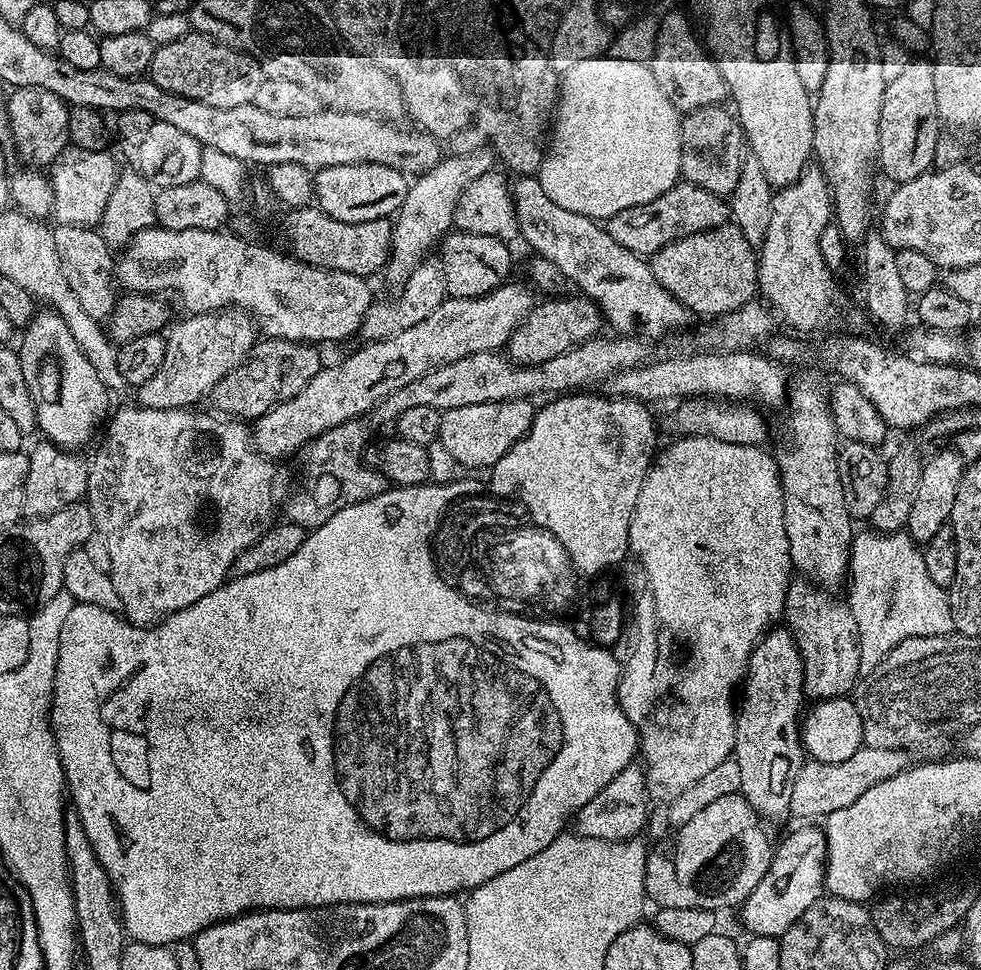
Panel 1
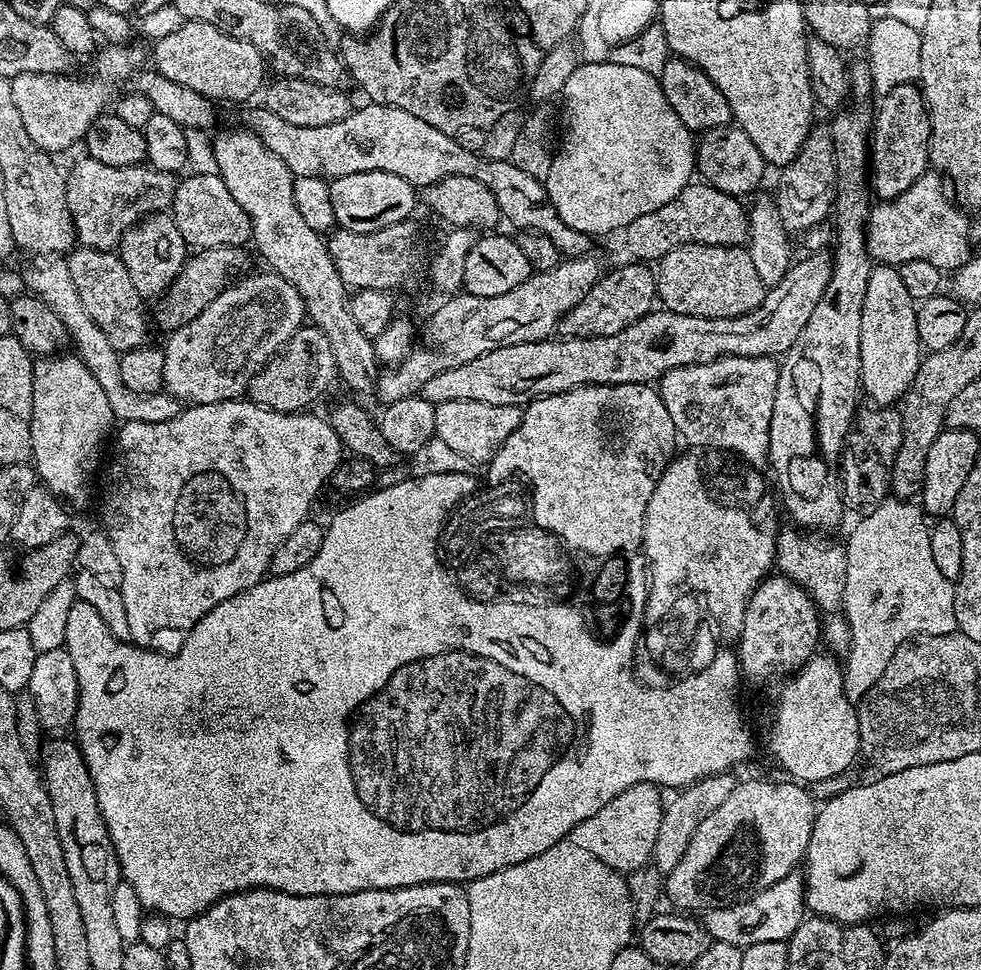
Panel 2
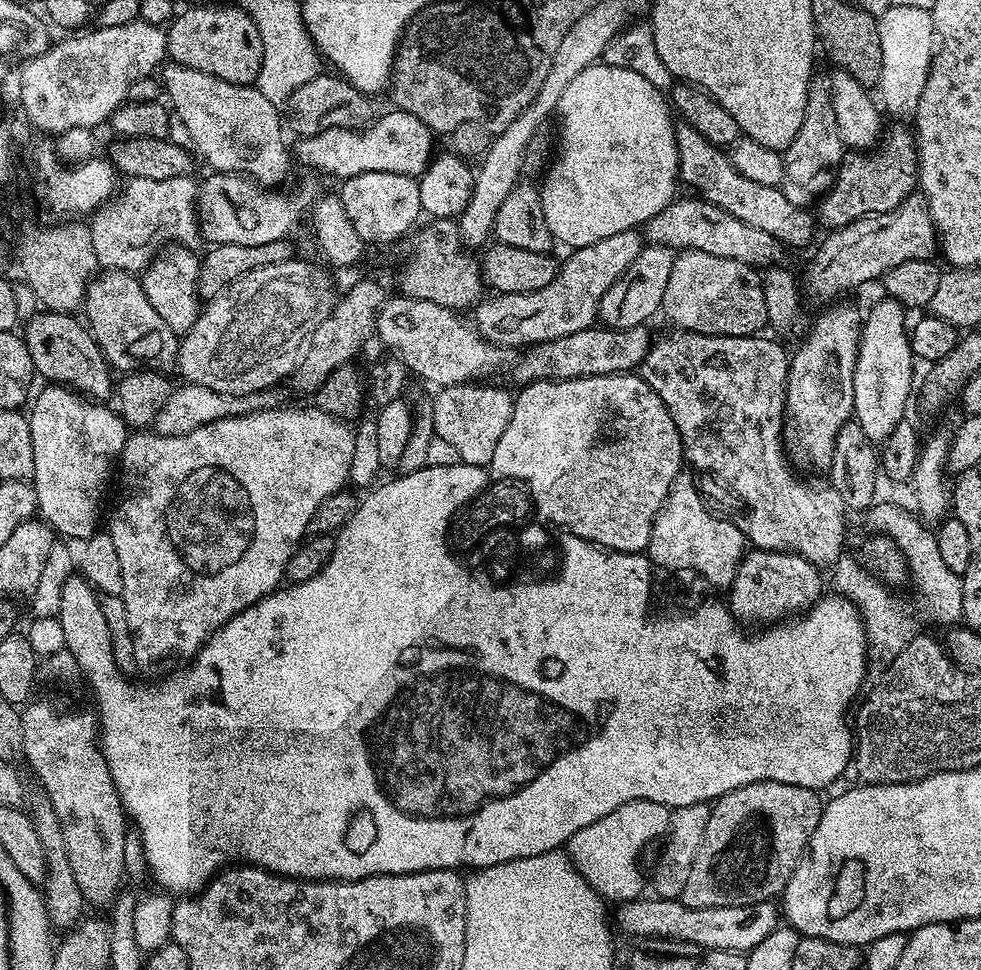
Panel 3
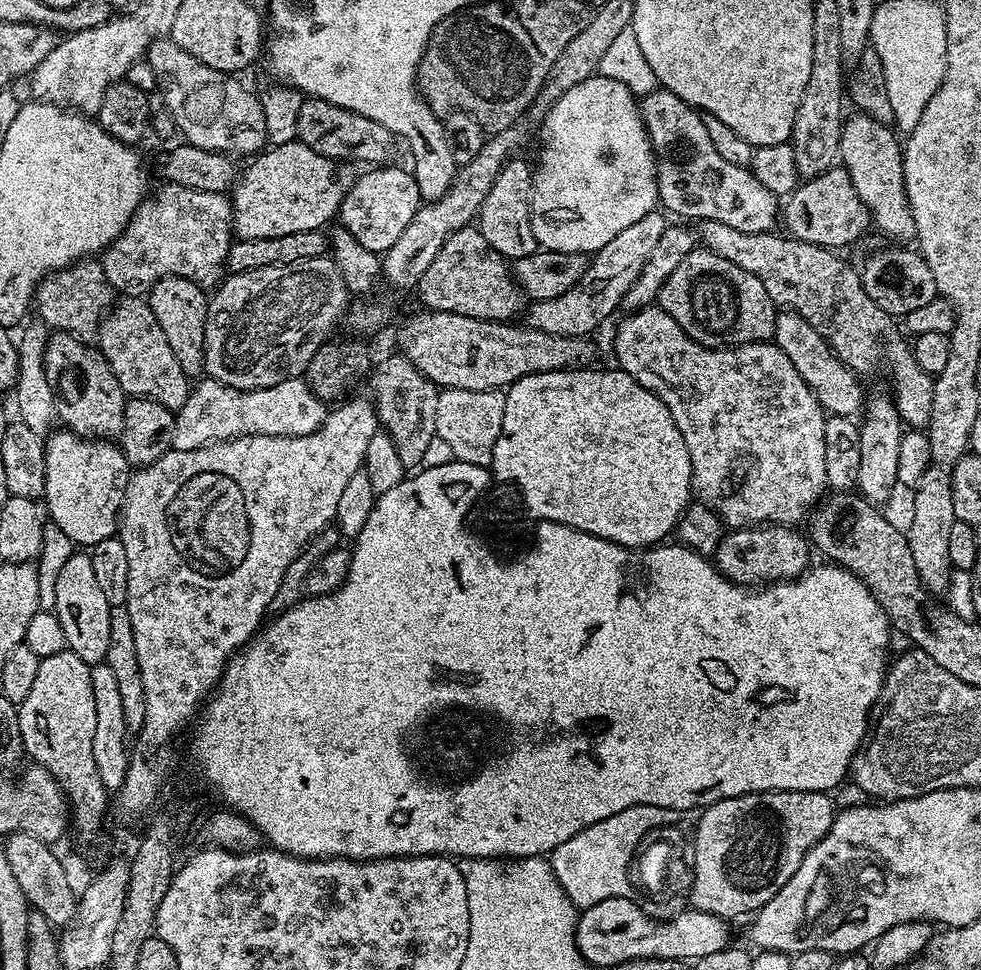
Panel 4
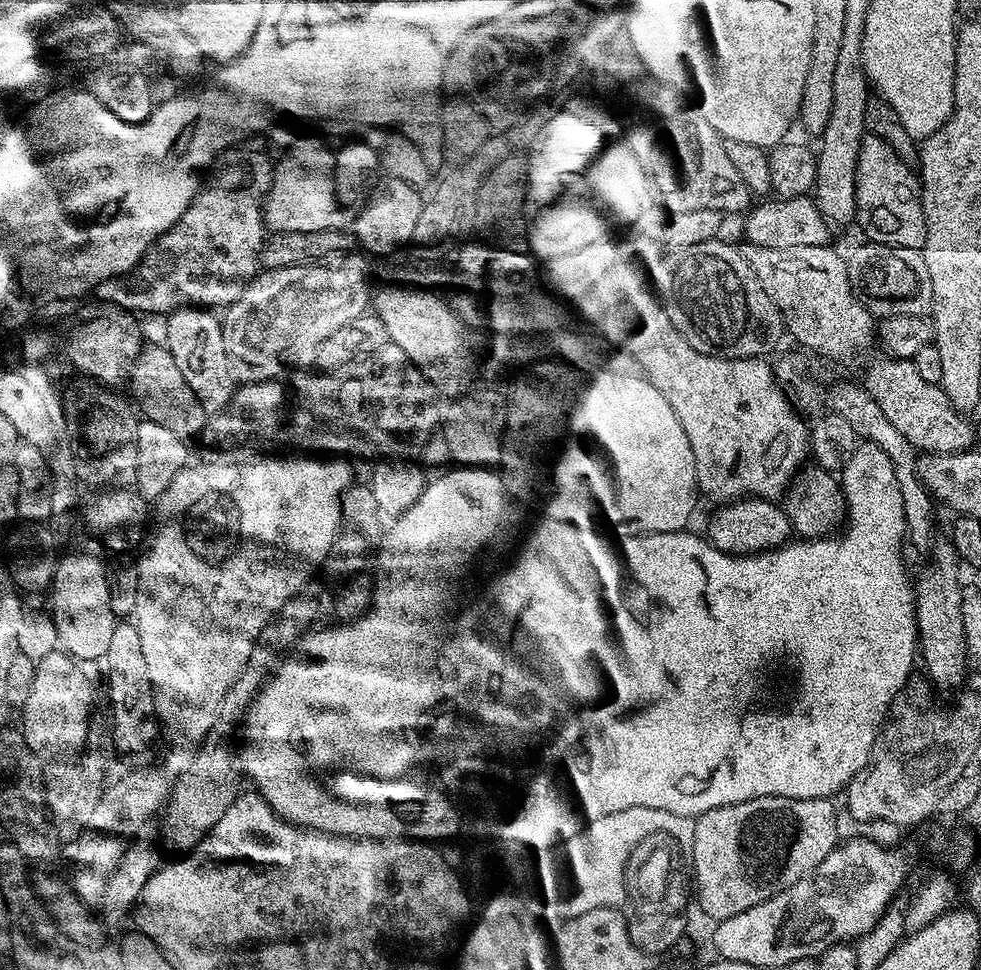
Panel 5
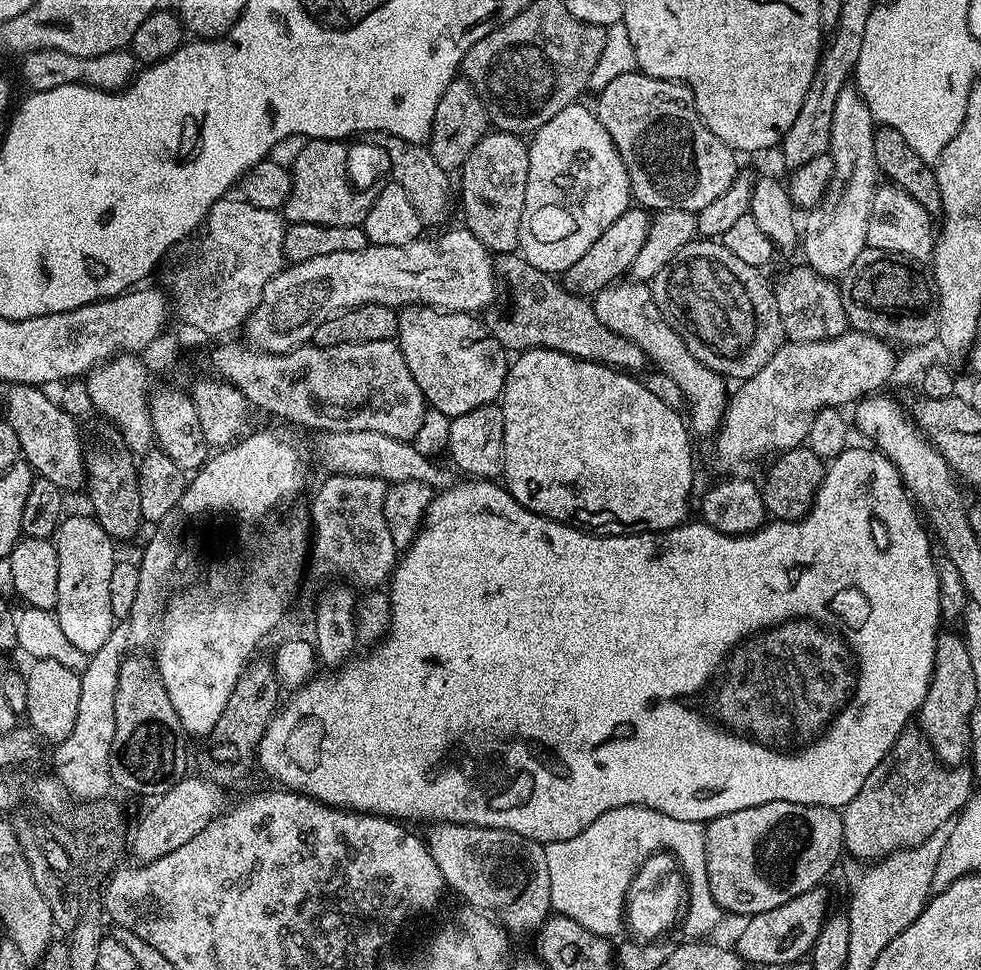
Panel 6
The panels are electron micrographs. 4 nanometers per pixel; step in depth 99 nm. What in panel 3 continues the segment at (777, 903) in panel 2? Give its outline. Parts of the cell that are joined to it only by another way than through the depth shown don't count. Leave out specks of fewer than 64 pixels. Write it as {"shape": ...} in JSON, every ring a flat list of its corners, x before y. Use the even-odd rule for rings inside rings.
{"shape":[[651,898,644,900,625,900,614,912,614,924,621,928,628,936,635,938,651,938,661,936,682,942,694,942,701,948,710,952,730,950,731,952,747,953,766,934,770,934,781,923,782,912,775,908,772,900,747,904,746,906,714,906,713,908,691,908,679,899]]}

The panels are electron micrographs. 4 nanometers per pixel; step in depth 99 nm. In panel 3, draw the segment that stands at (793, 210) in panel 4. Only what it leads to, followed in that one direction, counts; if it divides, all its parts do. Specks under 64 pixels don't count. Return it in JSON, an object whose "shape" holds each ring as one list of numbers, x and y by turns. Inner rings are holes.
{"shape":[[889,127,882,139,867,154,848,150,836,169,836,181,818,201,818,220,825,229,845,228,863,216,894,210,917,191,920,182,916,137,904,128]]}

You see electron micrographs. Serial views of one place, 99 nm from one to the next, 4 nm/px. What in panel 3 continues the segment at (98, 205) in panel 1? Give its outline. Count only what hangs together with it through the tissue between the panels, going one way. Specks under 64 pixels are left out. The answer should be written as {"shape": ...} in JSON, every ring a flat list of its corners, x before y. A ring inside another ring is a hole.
{"shape":[[192,176,178,178,131,178,128,184,119,189,112,199,100,205,91,213,88,229,94,242,96,263,101,269,109,272,143,273,144,269,156,259,165,246,183,244,184,247,195,249,196,243,201,243,200,221,196,211,196,194,198,184]]}

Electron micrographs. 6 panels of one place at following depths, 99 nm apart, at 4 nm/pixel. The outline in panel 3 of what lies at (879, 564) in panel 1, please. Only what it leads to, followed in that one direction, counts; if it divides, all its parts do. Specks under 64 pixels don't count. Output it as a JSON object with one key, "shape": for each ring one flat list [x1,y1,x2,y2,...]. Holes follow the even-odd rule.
{"shape":[[873,503,867,513,868,520,876,527,881,536,889,536,902,552,908,563,911,583,916,583,916,592,924,599,928,612,936,620,956,622,963,617,962,610,962,577,946,567,946,561,938,554,938,542,930,534,929,525,925,524,915,511,899,508,896,504],[841,555,840,559,835,561,835,591,852,601,856,609,860,611,860,618,864,621,864,633,868,639,869,661,873,665,887,665,912,640,914,635,912,620,904,613,903,606,888,593,891,591,877,580,855,555,854,557,848,555]]}

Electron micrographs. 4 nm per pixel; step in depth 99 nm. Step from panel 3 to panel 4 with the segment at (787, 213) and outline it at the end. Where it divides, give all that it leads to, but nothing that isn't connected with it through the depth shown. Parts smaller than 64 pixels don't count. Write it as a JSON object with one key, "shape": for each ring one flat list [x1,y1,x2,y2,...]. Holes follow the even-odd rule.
{"shape":[[663,90,651,92,639,105,648,141,656,151,659,203,676,215,673,217,693,222,717,220,750,234,770,232,777,227,782,212,778,198,766,190,748,168,734,166,734,162,726,162,726,158,718,154,710,143,704,116,697,109,682,102,678,94]]}

